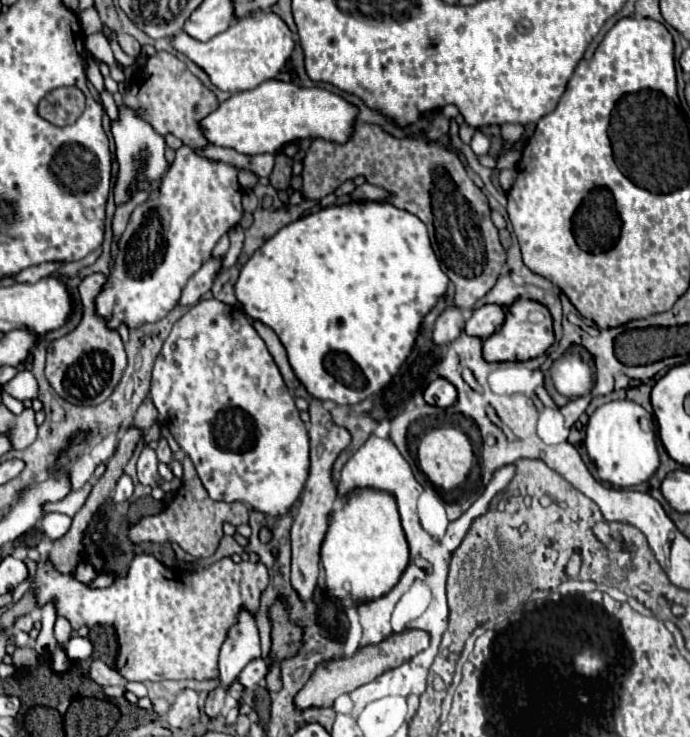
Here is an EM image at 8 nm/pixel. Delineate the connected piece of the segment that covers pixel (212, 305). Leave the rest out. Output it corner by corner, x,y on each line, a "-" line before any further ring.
214,298
200,300
174,324
154,364
150,398
158,408
162,426
170,430
174,440
194,462
210,498
246,502
254,510
270,516
286,514
300,498
310,466
308,432
264,340
236,306

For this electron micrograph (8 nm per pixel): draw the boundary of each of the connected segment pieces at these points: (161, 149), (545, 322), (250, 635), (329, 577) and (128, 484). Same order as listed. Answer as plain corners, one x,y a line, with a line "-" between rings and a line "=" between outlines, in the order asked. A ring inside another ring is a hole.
122,104
118,108
118,118
112,120
112,136
114,136
114,158
118,162
118,176
116,176
116,184
114,184
114,202
116,206
126,204
134,198
136,192
142,190
150,190
152,182
162,182
164,174
166,174
166,142
164,136
158,134
154,130
154,126
144,120
144,116
=
518,298
508,310
506,320
498,332
494,332
484,342
484,358
488,362
506,362
506,360
530,360
544,354
554,342
552,316
548,308
532,298
=
242,608
220,648
220,664
218,664
220,678
218,678
218,686
210,690
206,696
202,708
204,716
216,718
220,714
230,684
254,658
260,658
260,632
256,626
256,616
248,608
=
370,488
358,490
346,496
340,510
330,514
328,534
322,544
322,566
328,596
340,602
346,594
350,594
356,604
380,598
398,582
406,564
406,536
400,526
398,508
390,494
374,492
-
346,582
350,584
350,590
344,590
=
122,474
120,480
118,480
118,486
116,486
116,492
114,492
114,502
124,502
132,496
134,492
134,484
132,484
132,478
128,474

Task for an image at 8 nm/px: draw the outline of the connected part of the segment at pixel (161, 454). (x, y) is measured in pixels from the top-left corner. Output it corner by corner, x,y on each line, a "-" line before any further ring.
160,436
160,440
158,440
156,454
158,454
158,460
160,462
164,462
164,464
170,464
172,462
172,450
170,450
170,446
168,446
168,442
166,442
164,436

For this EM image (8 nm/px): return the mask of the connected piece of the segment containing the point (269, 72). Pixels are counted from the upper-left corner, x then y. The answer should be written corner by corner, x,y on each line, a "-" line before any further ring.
270,10
256,12
254,16
234,22
228,30
210,38
208,42
190,40
190,36
180,34
174,38
174,48
184,52
194,64
198,64
210,78
210,82
224,92
242,92
256,88
262,80
276,78
276,74
286,66
294,40
288,26

